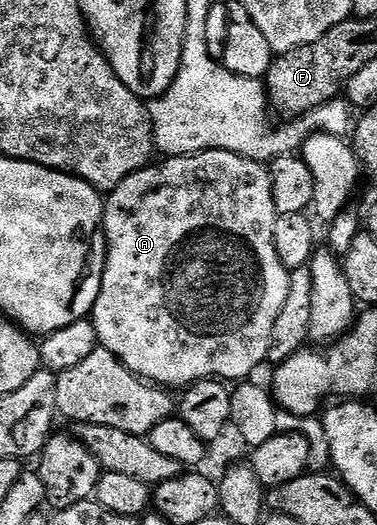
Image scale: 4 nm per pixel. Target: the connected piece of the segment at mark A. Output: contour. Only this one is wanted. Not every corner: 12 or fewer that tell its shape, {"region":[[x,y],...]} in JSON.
{"region":[[209,149],[104,201],[99,346],[249,378],[290,270],[269,168]]}

